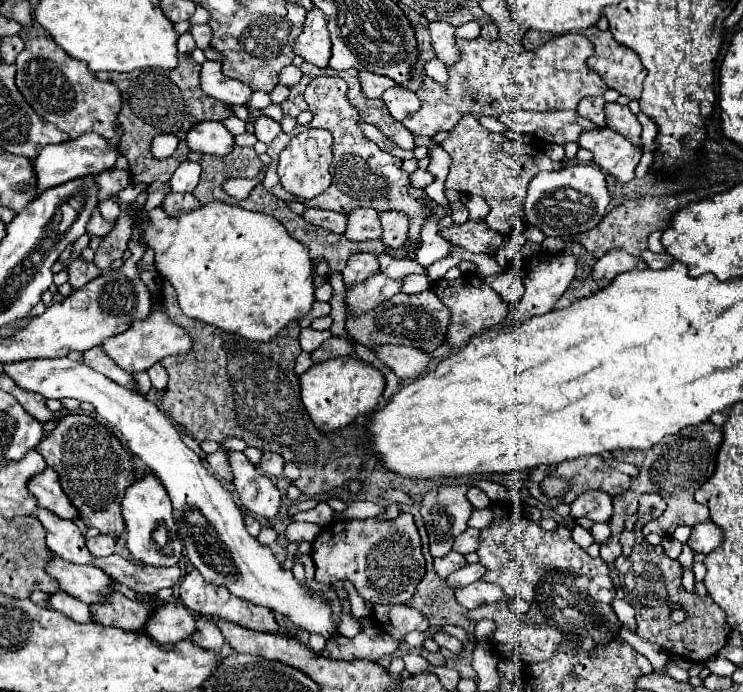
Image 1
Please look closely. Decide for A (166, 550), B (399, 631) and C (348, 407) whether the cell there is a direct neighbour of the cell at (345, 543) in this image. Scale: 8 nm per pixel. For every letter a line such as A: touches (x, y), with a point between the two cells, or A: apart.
A: apart
B: touches (399, 603)
C: apart

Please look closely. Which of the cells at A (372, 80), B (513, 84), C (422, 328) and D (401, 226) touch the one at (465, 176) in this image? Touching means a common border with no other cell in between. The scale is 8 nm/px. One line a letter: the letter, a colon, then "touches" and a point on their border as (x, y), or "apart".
A: apart
B: touches (461, 117)
C: apart
D: apart

